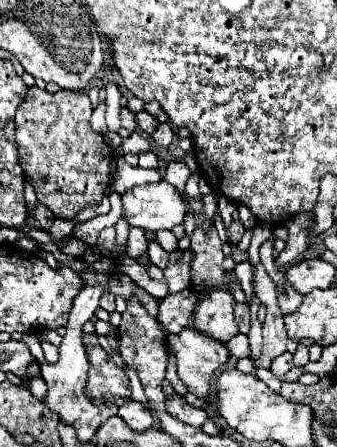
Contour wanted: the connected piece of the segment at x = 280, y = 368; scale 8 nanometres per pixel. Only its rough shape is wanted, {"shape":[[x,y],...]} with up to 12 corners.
{"shape":[[283,353],[271,361],[275,375],[285,375],[293,367],[293,355]]}

